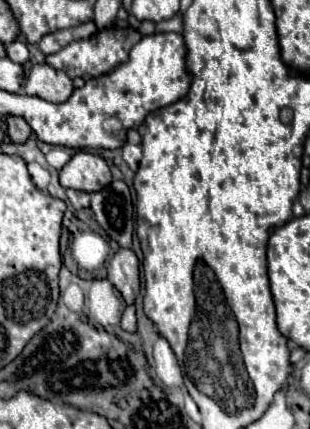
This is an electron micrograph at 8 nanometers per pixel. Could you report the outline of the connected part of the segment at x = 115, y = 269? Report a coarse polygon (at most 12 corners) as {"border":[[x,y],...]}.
{"border":[[129,248],[115,252],[107,278],[133,304],[139,292],[139,260]]}

